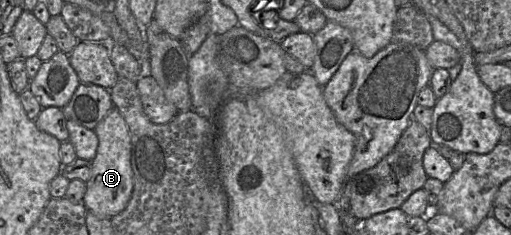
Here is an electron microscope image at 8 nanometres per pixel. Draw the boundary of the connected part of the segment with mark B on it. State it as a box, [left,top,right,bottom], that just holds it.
[83,107,133,218]

